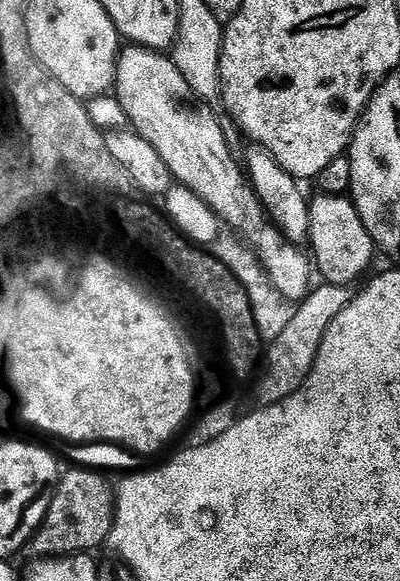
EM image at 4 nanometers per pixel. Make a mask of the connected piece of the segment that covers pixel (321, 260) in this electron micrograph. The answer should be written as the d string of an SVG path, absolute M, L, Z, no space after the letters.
M317 195L312 198L309 206L311 211L311 235L308 248L311 252L311 261L321 272L320 280L327 285L344 285L353 287L353 284L364 275L373 261L375 246L367 227L363 227L363 219L359 219L359 211L348 196L330 197Z

